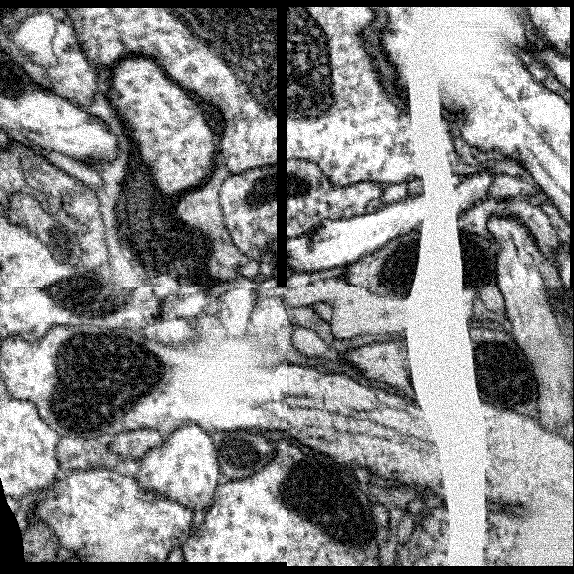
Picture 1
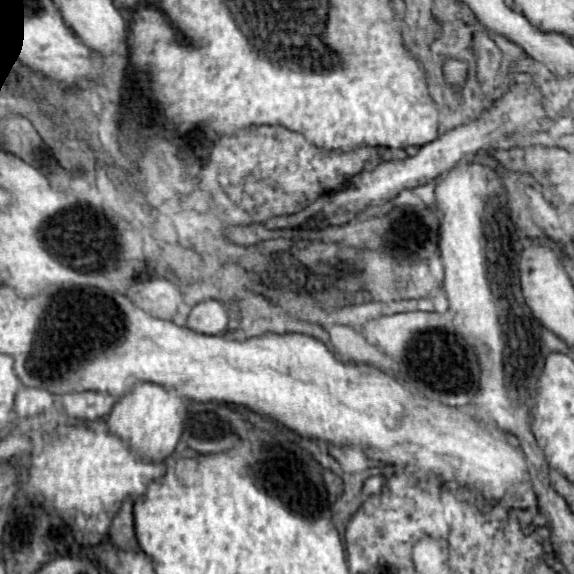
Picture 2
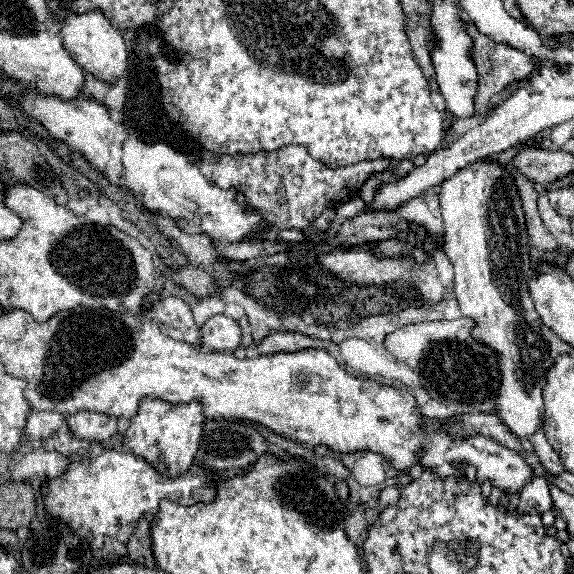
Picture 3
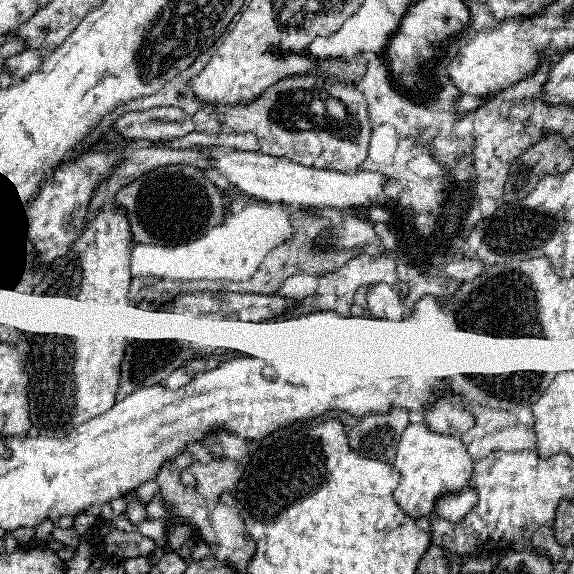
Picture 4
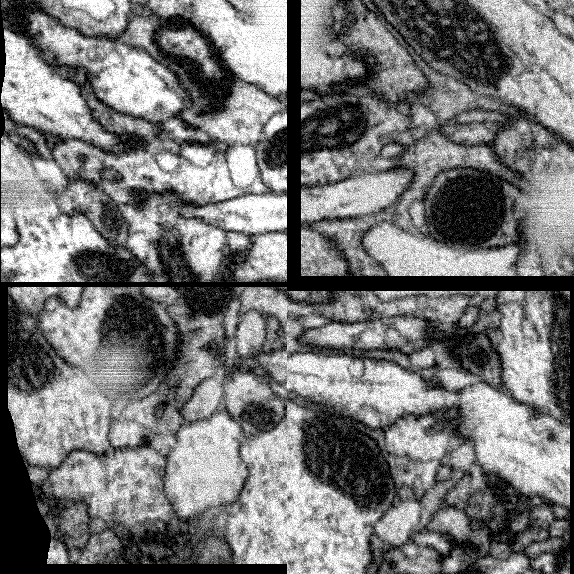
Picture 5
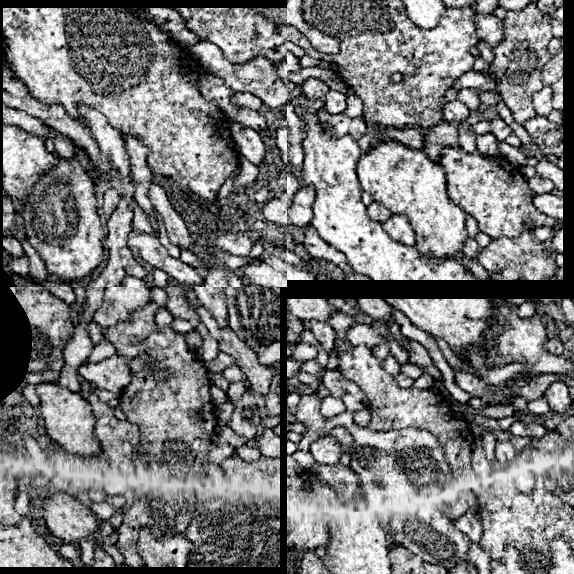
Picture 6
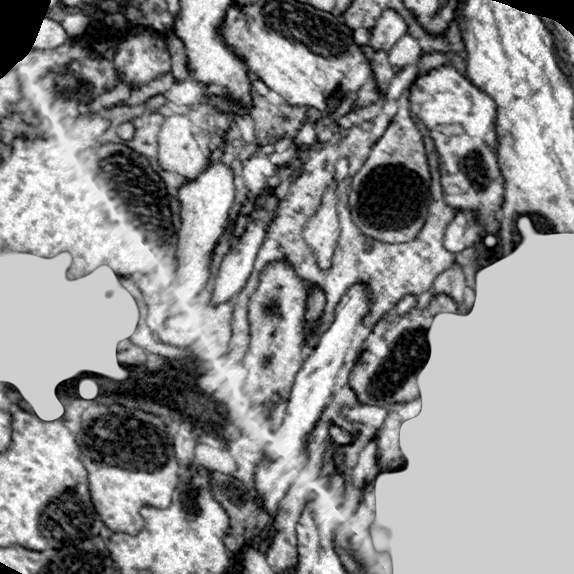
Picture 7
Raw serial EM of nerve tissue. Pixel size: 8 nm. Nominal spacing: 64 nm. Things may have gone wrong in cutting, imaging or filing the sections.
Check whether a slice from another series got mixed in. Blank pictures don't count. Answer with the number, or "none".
6

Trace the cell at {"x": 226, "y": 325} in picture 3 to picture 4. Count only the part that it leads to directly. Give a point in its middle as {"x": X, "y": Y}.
{"x": 382, "y": 302}

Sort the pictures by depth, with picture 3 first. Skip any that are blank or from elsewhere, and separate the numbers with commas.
3, 2, 1, 4, 5, 7

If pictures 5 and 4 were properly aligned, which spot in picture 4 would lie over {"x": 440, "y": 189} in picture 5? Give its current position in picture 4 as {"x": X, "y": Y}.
{"x": 200, "y": 182}

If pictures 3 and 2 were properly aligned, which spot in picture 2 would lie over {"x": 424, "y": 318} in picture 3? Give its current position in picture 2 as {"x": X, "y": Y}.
{"x": 414, "y": 309}

